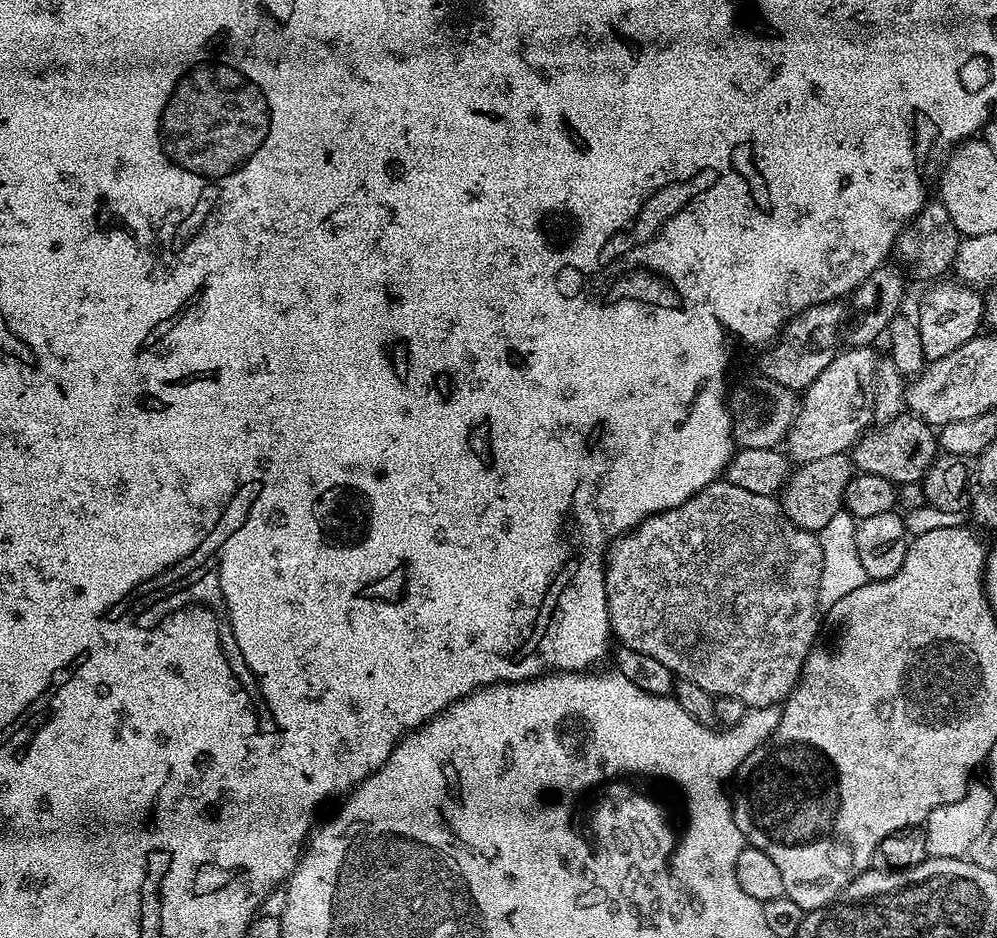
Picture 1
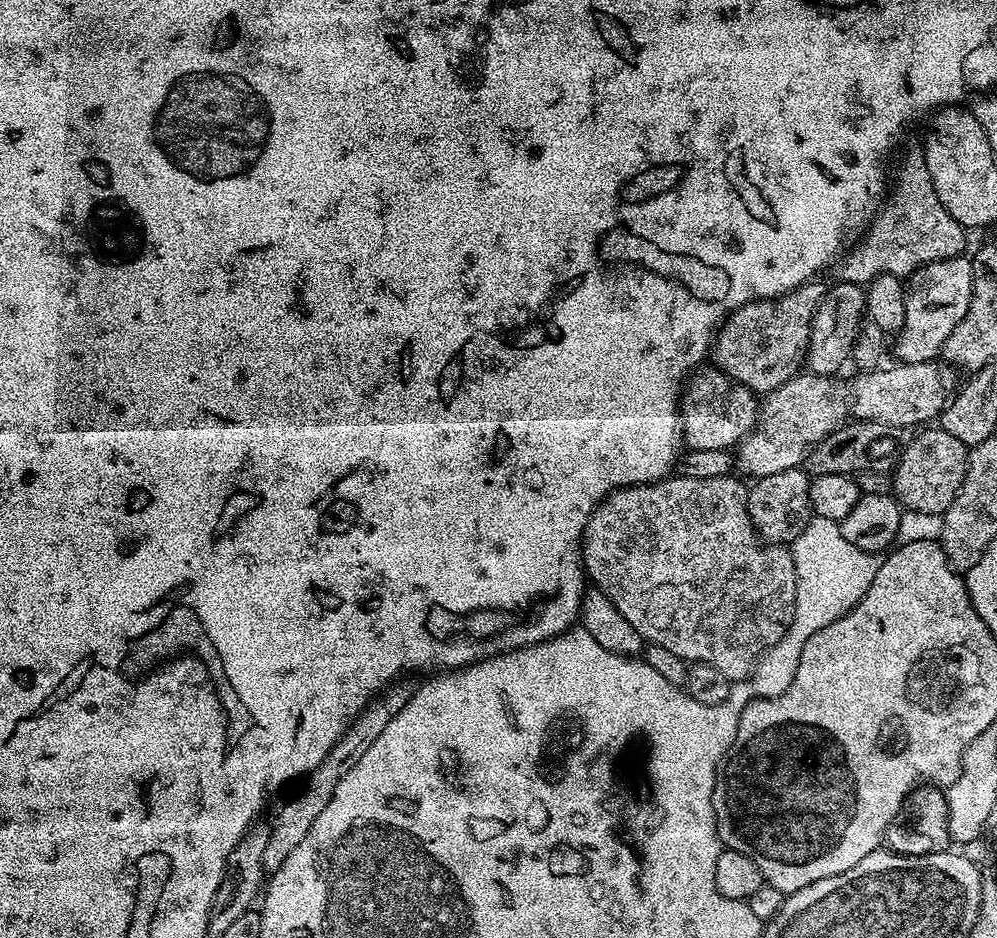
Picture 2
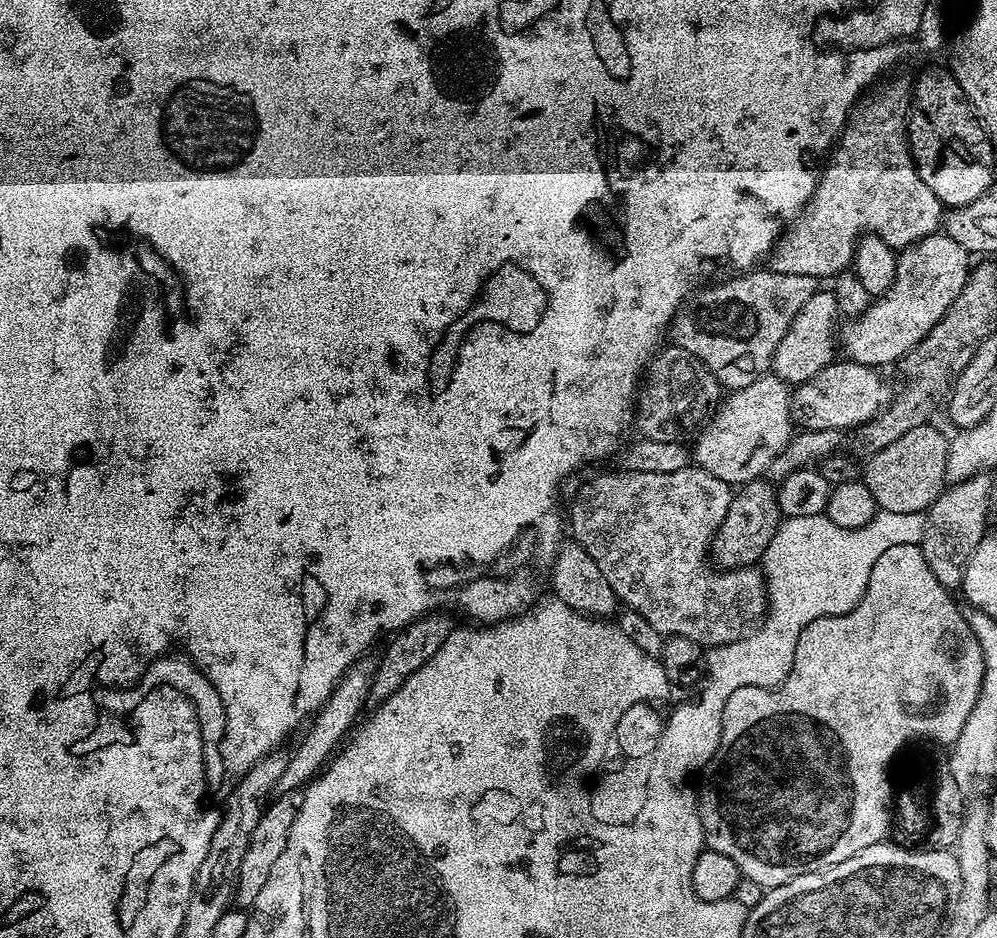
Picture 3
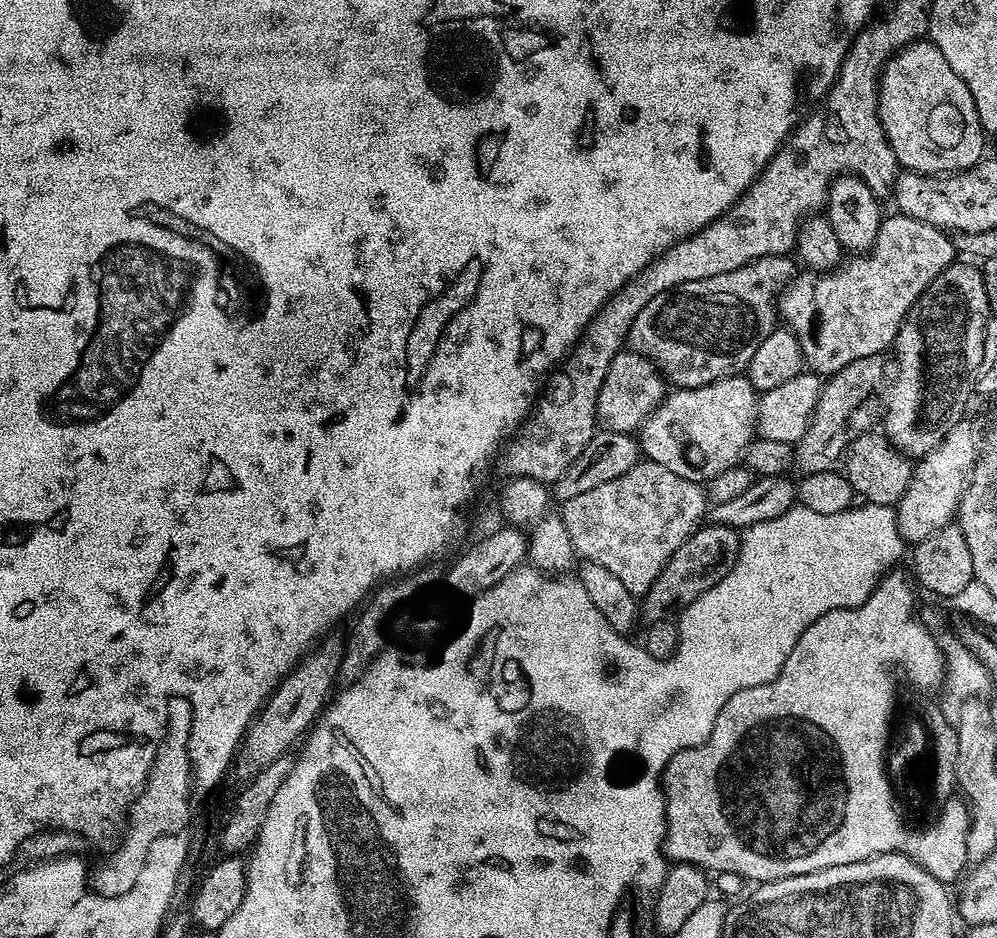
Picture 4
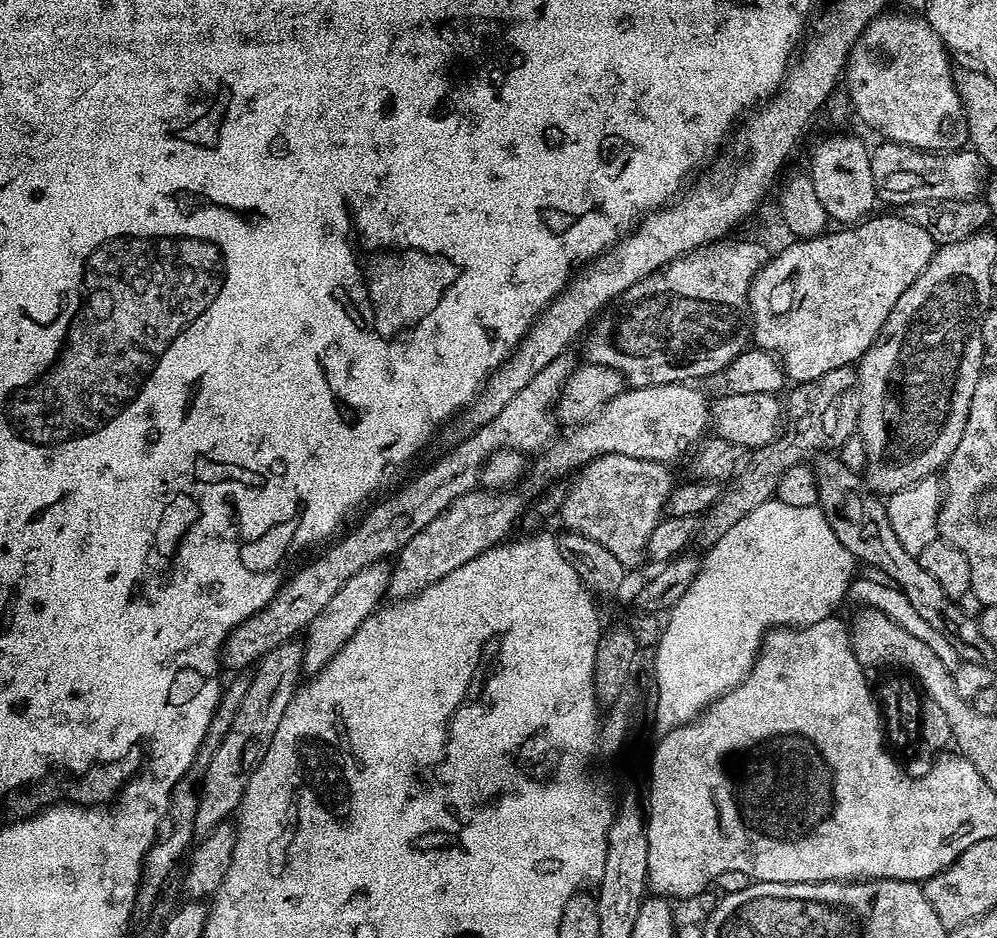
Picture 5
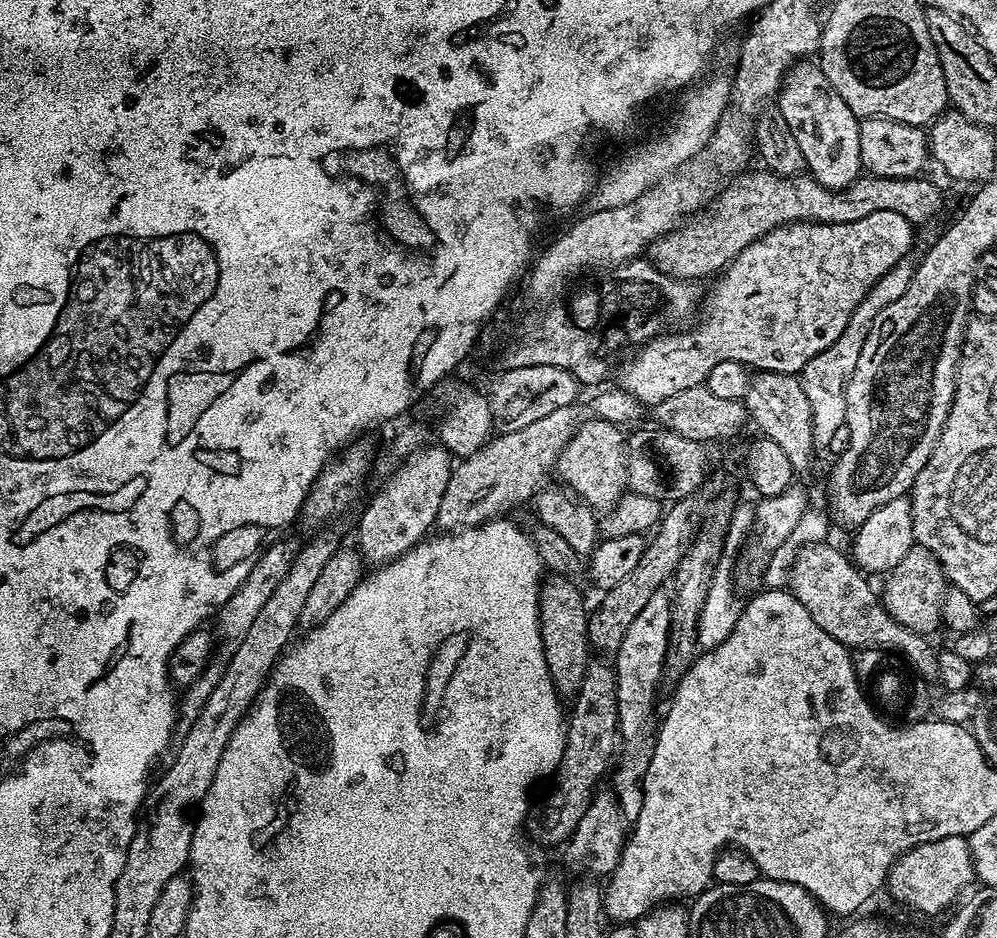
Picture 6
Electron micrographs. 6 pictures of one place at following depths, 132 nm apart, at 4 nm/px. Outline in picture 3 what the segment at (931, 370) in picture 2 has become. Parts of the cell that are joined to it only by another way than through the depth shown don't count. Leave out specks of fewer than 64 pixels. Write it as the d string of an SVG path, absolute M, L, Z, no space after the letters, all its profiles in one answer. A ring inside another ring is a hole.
M851 358L837 359L826 365L814 378L795 385L791 393L792 418L801 429L847 430L859 429L869 420L880 416L894 396L891 388L877 369L870 364L860 364Z

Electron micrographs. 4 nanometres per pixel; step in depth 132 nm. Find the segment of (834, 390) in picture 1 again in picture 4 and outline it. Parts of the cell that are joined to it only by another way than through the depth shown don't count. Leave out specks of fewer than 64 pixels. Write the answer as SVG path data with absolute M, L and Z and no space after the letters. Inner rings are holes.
M744 374L697 388L676 388L640 425L640 451L658 466L674 470L678 478L703 485L743 461L745 450L757 435L757 403L756 387Z

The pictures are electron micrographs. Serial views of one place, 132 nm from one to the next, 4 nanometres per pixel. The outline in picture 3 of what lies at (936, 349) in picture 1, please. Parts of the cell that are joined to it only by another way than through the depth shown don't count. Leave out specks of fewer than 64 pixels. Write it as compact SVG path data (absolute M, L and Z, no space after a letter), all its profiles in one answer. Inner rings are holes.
M947 234L927 236L917 244L903 249L896 258L896 273L890 290L883 296L873 299L860 317L845 323L845 328L843 325L839 329L838 340L843 351L845 348L848 351L845 353L860 364L895 365L915 344L928 336L930 329L948 313L952 303L962 294L970 271L968 260L970 253L962 246L958 246L958 242L954 242L954 238L950 238Z

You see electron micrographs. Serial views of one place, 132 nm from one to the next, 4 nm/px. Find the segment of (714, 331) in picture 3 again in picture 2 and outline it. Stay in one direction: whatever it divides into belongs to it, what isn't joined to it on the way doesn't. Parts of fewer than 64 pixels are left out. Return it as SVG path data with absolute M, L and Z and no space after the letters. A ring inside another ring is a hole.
M809 282L784 296L755 300L734 310L714 337L715 367L757 394L767 394L790 382L805 367L814 314L824 301L825 291L820 282Z

